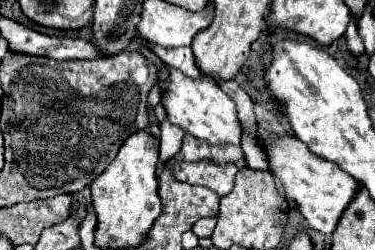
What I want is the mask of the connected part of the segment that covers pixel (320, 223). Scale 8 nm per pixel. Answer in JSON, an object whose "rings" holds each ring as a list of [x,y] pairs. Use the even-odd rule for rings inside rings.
{"rings":[[[295,134],[279,136],[279,138],[267,136],[267,138],[261,138],[259,144],[267,154],[271,174],[281,184],[285,196],[297,202],[299,212],[305,216],[307,224],[323,234],[331,234],[335,230],[343,210],[355,196],[355,192],[359,188],[359,186],[355,186],[357,182],[347,172],[339,170],[339,166],[335,166],[333,162],[327,162],[325,158],[311,154],[311,150],[307,150],[307,144],[301,142]]]}

